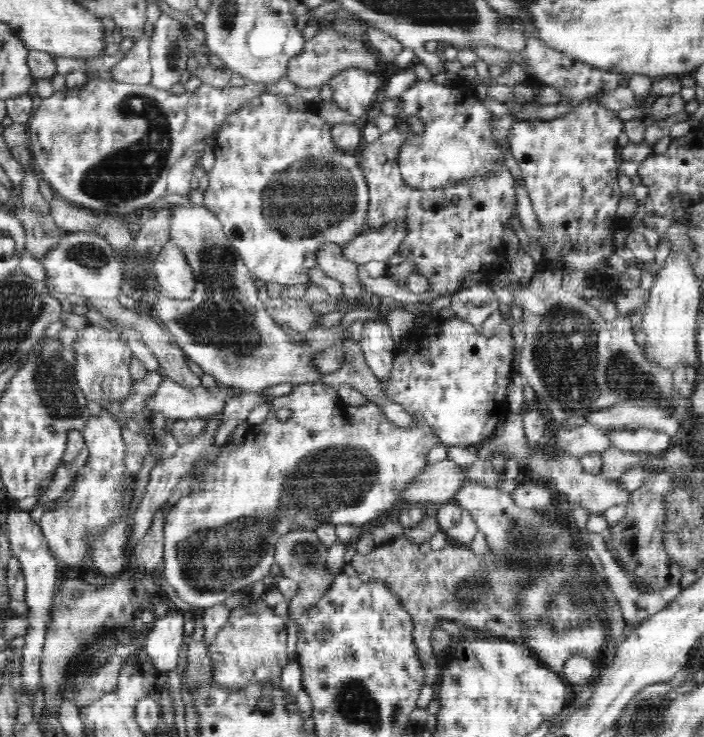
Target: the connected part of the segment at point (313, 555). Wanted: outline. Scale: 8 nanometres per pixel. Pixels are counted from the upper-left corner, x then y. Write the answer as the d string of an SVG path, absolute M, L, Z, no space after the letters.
M294 530L292 534L280 536L277 540L274 551L275 563L280 566L283 576L298 583L298 592L289 602L289 618L297 621L333 585L333 580L338 574L331 574L327 569L327 556L328 547L324 546L312 531Z

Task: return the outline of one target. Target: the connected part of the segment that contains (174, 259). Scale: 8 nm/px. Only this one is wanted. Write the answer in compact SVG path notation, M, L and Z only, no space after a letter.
M167 242L159 256L152 262L154 276L167 299L187 300L195 294L196 279L186 261L185 252L177 244Z

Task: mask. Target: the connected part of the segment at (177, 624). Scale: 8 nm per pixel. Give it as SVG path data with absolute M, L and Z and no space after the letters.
M171 606L164 617L155 619L153 622L153 629L149 631L149 634L143 644L142 650L150 656L154 668L158 672L170 672L178 666L178 658L180 658L180 647L185 638L184 633L184 617L187 617L183 611L177 610Z

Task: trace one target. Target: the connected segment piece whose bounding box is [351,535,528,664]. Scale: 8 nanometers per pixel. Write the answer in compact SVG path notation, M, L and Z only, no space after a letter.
M402 535L387 543L375 545L366 555L356 553L351 564L357 573L388 581L393 592L402 599L405 610L414 616L413 639L418 642L421 662L432 664L430 632L438 627L438 622L455 622L462 628L473 628L479 633L488 631L494 636L508 636L510 640L528 644L526 634L522 634L523 626L518 626L514 598L510 598L516 590L512 584L516 575L512 574L500 556L490 551L479 555L470 546L448 541L441 550L423 555L418 544Z

